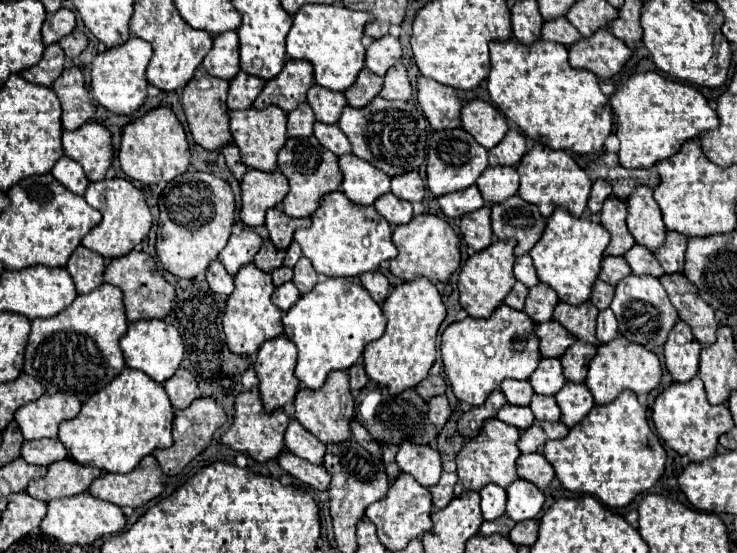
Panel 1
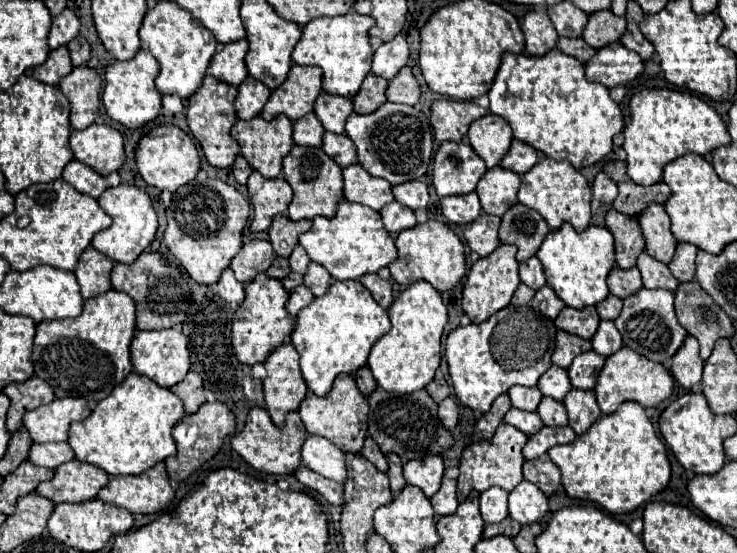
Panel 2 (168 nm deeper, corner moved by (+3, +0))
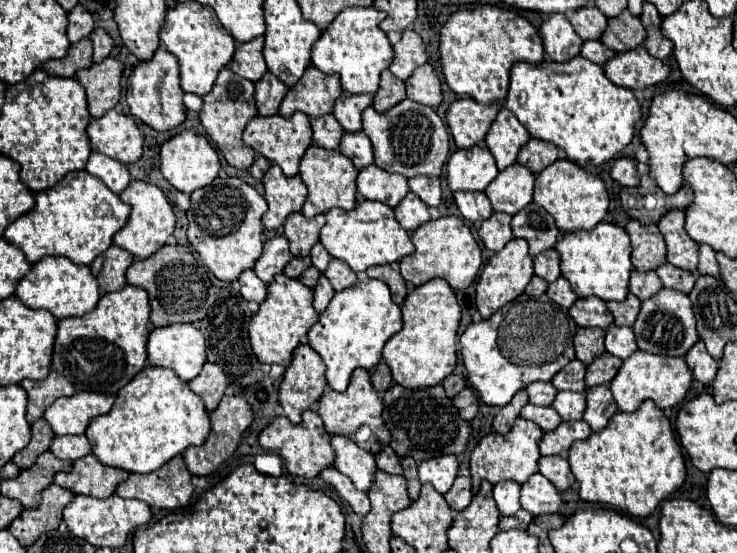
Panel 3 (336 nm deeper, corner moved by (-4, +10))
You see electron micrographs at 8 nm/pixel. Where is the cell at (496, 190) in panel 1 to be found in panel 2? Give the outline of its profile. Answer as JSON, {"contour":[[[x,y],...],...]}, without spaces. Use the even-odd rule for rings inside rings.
{"contour":[[[501,166],[489,168],[477,184],[477,194],[483,210],[487,214],[503,216],[509,210],[509,206],[517,202],[519,180],[519,174],[509,172]]]}

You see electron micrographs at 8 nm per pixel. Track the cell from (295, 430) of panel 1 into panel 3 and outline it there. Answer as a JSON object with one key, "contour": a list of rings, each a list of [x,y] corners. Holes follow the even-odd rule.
{"contour":[[[332,436],[332,448],[336,452],[336,468],[346,474],[354,486],[362,492],[368,492],[374,476],[378,472],[376,460],[370,452],[358,448],[350,438],[344,436]]]}

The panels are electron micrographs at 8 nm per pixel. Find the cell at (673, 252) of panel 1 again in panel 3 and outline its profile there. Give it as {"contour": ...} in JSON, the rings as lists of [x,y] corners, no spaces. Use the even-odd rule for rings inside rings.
{"contour":[[[700,246],[700,264],[698,264],[700,276],[714,276],[720,278],[720,268],[716,262],[716,252],[710,246]]]}

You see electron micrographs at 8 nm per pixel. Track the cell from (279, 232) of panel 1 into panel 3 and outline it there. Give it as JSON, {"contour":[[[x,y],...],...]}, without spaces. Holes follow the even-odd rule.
{"contour":[[[300,212],[290,214],[284,224],[284,236],[290,242],[290,252],[294,256],[310,256],[312,246],[320,240],[320,230],[326,224],[324,214],[308,220]]]}

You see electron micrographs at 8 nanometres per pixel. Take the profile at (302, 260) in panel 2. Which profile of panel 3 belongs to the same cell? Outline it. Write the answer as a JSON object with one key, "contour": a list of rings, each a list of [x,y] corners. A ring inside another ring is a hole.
{"contour":[[[320,242],[312,248],[310,258],[312,258],[312,264],[314,264],[320,272],[326,272],[326,268],[328,268],[328,264],[330,264],[330,260],[332,260],[332,256],[326,252],[324,246],[320,246]]]}

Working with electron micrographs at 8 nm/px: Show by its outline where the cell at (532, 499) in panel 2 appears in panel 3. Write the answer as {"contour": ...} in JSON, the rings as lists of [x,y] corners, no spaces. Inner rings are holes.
{"contour":[[[534,474],[522,484],[520,502],[524,510],[538,516],[538,514],[556,514],[562,504],[562,498],[548,478],[544,478],[542,474]]]}

